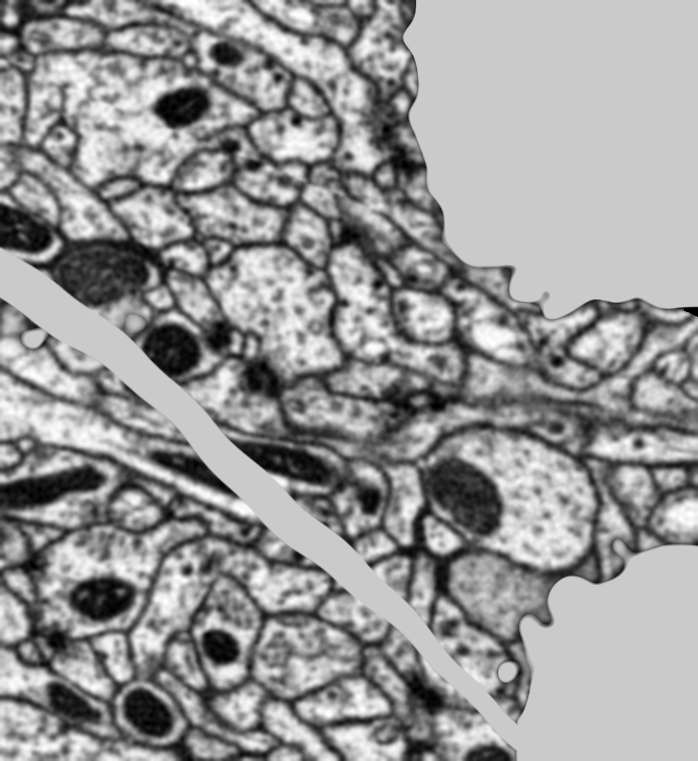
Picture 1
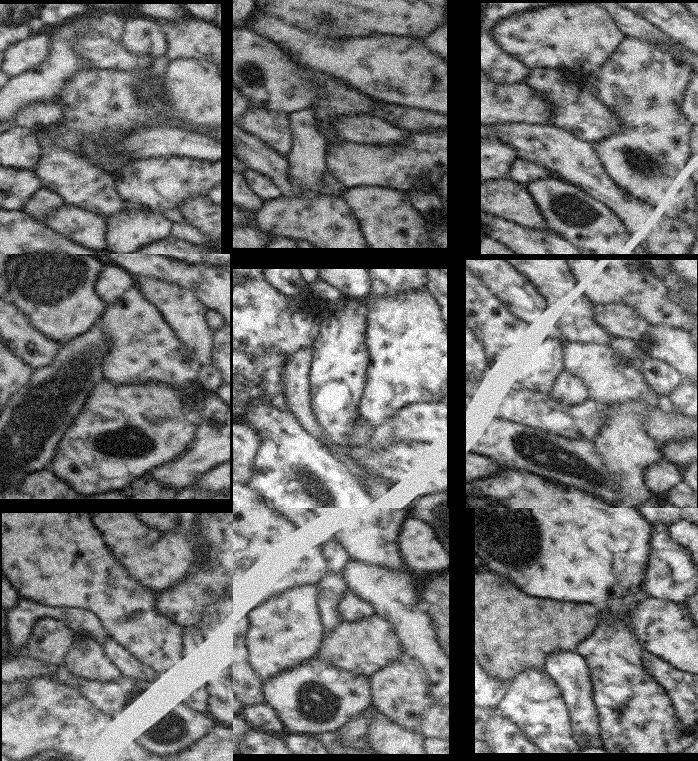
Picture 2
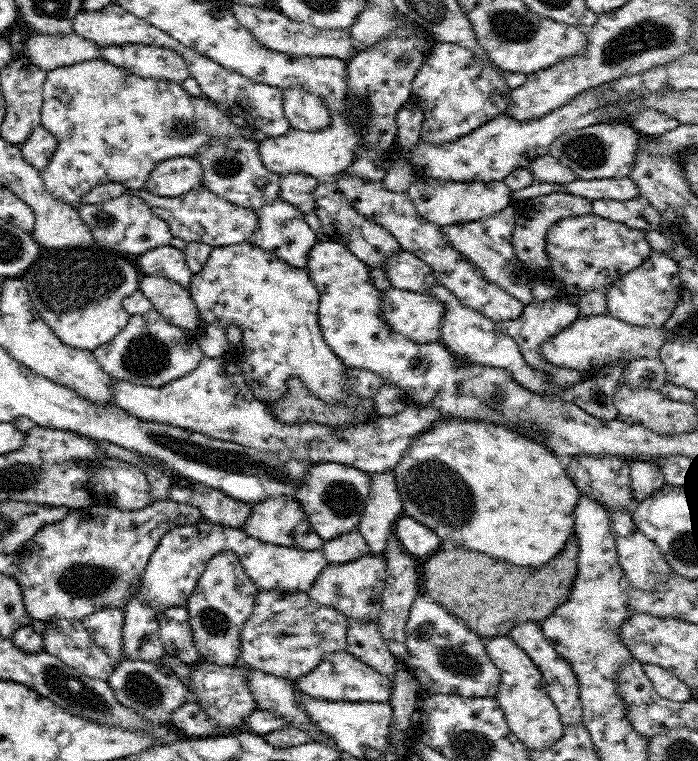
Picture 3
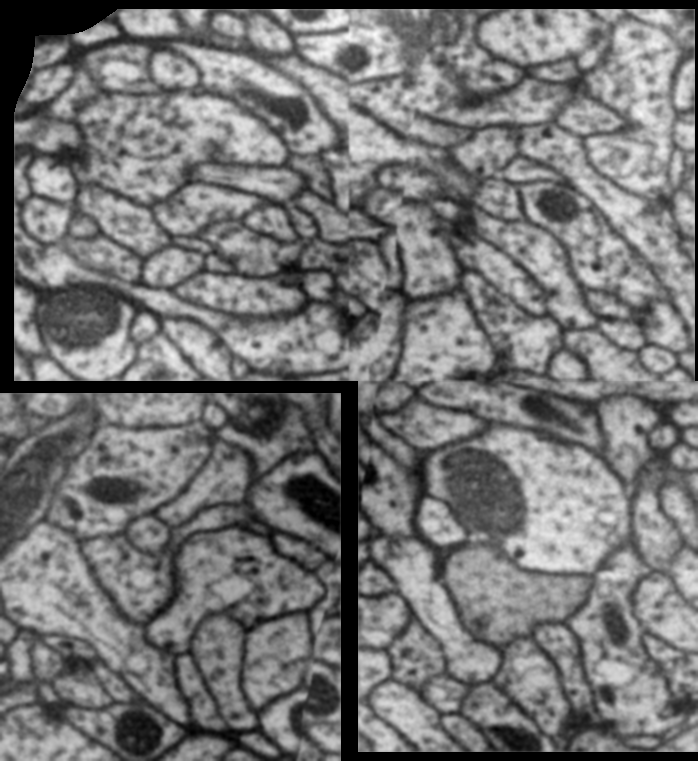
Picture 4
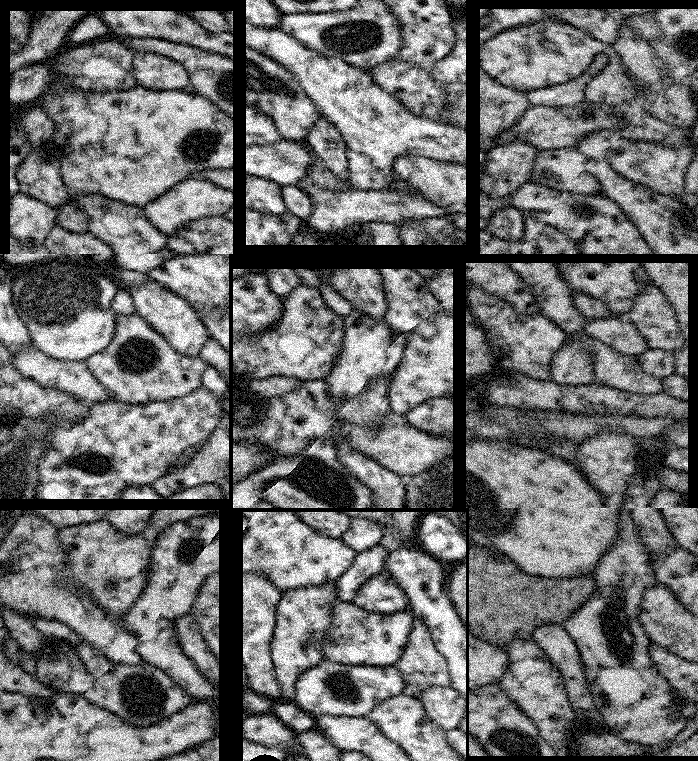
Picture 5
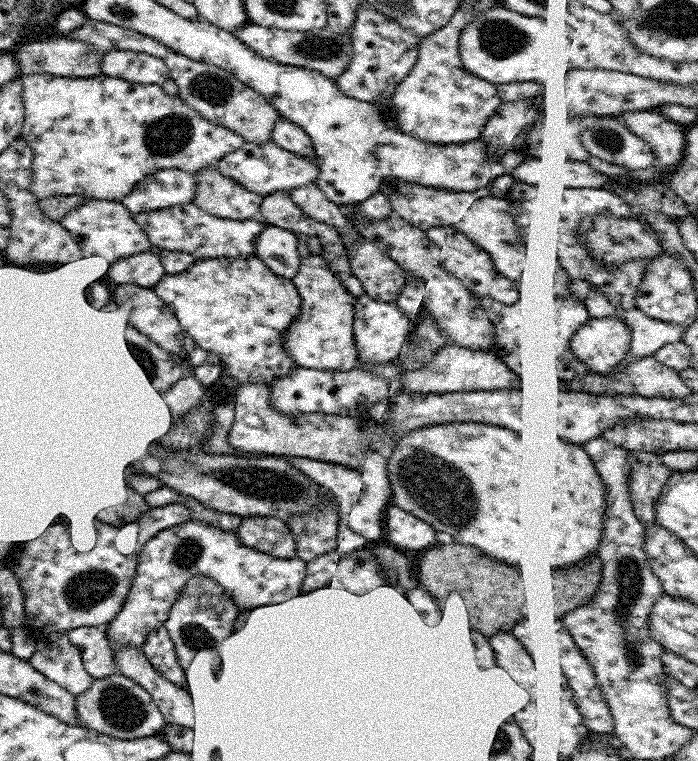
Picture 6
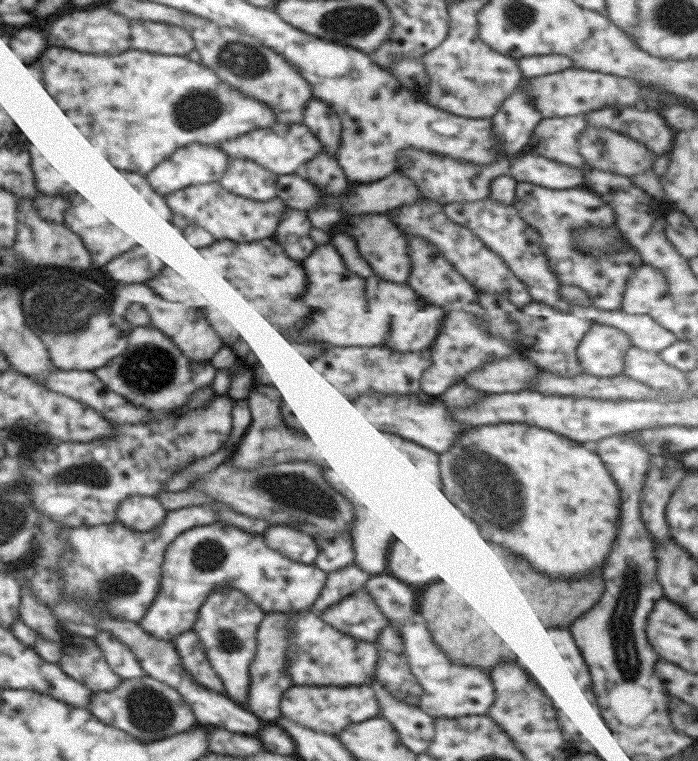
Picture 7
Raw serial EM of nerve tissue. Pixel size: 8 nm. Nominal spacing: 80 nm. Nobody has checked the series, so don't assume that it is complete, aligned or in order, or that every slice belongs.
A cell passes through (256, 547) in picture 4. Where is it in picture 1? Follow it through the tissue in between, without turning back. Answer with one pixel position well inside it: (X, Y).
(186, 575)

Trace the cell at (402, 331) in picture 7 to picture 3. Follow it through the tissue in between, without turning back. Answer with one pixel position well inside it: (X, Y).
(417, 316)

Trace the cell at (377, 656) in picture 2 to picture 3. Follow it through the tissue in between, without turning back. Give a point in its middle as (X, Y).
(287, 634)

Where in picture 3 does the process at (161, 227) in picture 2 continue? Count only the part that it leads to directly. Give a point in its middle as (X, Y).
(169, 262)

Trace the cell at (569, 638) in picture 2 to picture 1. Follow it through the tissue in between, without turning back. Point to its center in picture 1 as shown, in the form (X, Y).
(537, 599)

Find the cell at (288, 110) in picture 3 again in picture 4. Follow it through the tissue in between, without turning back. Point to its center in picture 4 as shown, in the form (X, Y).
(348, 192)

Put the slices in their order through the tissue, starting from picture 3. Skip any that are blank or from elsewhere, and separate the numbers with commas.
3, 1, 6, 7, 5, 4, 2

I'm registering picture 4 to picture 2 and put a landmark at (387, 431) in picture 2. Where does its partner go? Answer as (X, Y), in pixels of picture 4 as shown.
(424, 400)

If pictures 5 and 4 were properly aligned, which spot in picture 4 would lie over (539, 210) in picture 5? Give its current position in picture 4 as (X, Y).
(534, 185)

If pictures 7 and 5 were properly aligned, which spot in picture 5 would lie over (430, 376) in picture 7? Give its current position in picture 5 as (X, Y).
(399, 392)

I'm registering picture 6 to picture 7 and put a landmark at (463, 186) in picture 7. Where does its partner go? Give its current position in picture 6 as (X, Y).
(446, 209)

